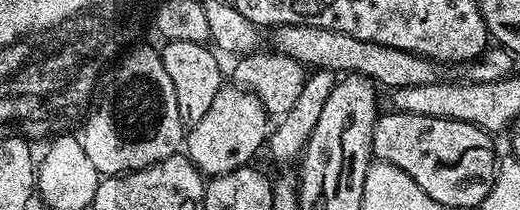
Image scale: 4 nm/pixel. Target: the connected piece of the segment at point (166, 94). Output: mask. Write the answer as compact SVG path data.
M132 47L114 62L111 69L111 73L108 71L102 77L97 95L81 124L85 155L89 162L93 162L100 177L121 176L125 172L148 168L150 164L176 155L185 144L185 126L181 122L181 113L177 111L177 94L173 91L173 82L165 70L160 49Z

